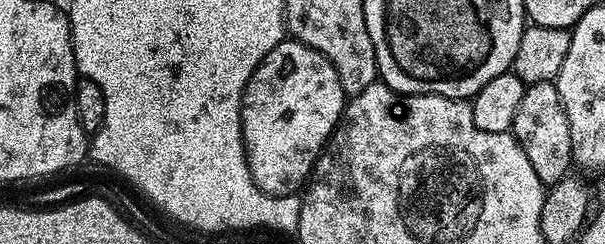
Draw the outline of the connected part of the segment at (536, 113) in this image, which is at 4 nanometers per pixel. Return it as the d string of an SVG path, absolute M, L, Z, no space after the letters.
M540 82L527 87L520 106L516 109L516 118L512 129L515 138L520 142L536 178L544 186L560 182L571 171L574 155L572 154L572 134L568 130L568 114L560 102L558 85L554 82Z

